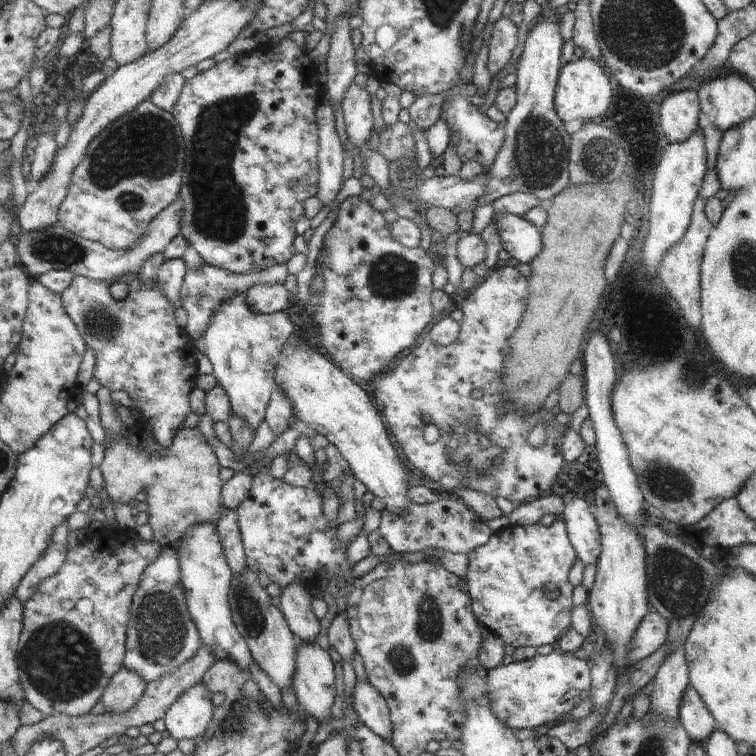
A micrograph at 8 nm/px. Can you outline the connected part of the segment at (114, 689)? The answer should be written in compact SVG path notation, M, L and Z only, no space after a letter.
M123 667L112 678L101 700L105 712L124 713L135 707L144 696L148 682L133 669Z

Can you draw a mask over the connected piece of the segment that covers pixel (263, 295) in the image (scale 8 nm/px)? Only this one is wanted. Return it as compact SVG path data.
M284 284L253 285L246 292L250 309L265 314L273 314L287 310L290 306L290 294Z

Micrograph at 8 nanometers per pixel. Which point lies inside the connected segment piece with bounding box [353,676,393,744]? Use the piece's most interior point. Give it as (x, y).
(370, 705)

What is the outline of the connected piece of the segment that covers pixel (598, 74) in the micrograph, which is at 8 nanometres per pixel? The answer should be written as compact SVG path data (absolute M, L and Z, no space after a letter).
M579 57L561 67L559 82L556 86L556 115L562 121L586 121L599 118L607 110L609 100L611 100L609 80L591 57Z

